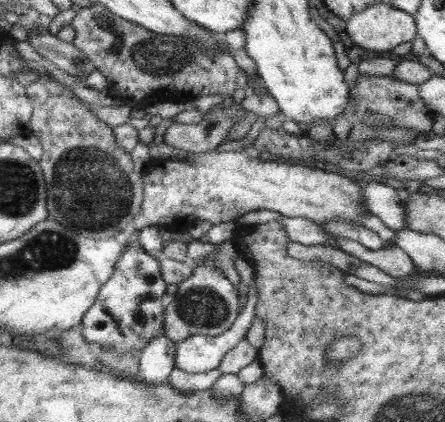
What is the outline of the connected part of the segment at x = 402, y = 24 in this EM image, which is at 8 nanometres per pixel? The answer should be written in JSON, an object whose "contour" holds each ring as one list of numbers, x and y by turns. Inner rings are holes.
{"contour":[[377,3,347,19,346,32,356,46,377,53,412,41,417,26,412,14]]}

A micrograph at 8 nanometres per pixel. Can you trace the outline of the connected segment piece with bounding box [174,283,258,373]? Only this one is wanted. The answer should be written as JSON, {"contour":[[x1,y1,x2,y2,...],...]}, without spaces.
{"contour":[[254,283,247,289,244,308,239,312,233,325,219,336,190,336,181,340,176,348,176,367,188,373,210,372,218,368,226,353,230,353,246,339,246,333,255,319,255,306,258,300,257,286]]}

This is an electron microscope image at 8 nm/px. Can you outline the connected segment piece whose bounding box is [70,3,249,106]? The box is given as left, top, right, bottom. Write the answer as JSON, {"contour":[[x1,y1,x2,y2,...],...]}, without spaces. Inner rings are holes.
{"contour":[[93,4,88,7,80,7,76,11,75,17,70,22,73,30,75,30,75,39,73,43,95,63,95,68,107,77,108,82,113,83,116,90,116,98,121,102,121,97,130,98,130,102,144,102,142,106,146,106,146,98,152,98,152,92,161,93,170,91,177,97,191,98,200,97,207,94,219,94,223,98,230,97,234,90,247,87,249,77,233,59,231,51,220,51,218,59,213,59,196,41,177,37,174,35,163,35,152,32,134,24,129,20,124,20,110,12,102,4]]}

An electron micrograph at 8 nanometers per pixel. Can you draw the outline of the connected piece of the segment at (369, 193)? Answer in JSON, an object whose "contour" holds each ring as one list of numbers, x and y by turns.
{"contour":[[356,180,356,182,362,187,369,212,378,216,390,230,396,231,407,228,405,200,409,198,408,191,376,181,362,183]]}

